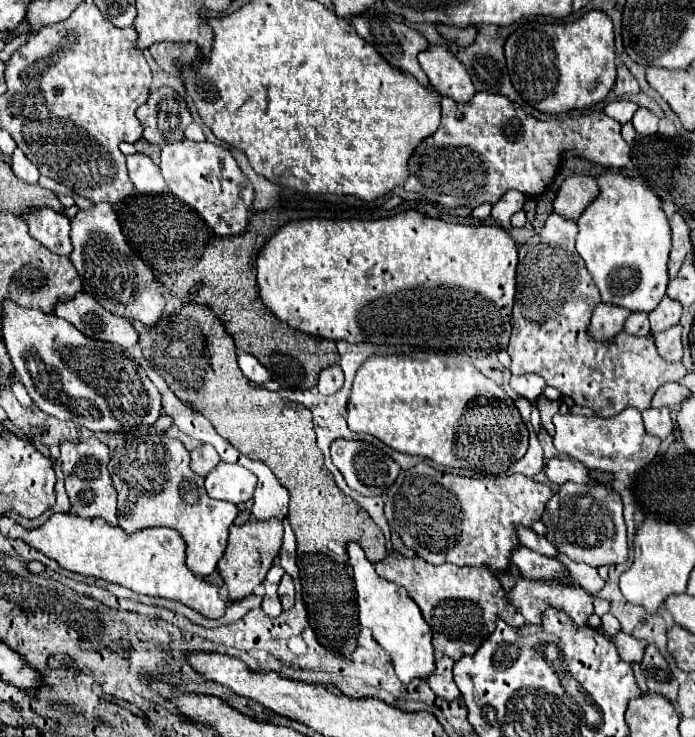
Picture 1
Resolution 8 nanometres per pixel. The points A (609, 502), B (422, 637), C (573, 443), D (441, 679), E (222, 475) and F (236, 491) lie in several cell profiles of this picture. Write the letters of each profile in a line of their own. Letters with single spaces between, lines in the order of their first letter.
A
B
C
D
E F

